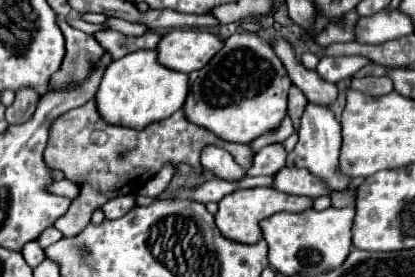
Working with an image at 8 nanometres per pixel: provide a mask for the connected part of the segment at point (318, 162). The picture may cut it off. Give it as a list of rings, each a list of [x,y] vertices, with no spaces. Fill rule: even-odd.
[[[308,103],[304,109],[304,115],[300,119],[300,139],[296,147],[286,157],[286,167],[298,167],[308,169],[316,177],[320,177],[332,193],[336,191],[348,191],[350,189],[350,177],[344,177],[338,167],[338,151],[340,151],[340,123],[334,119],[334,113],[330,107],[320,107]]]

